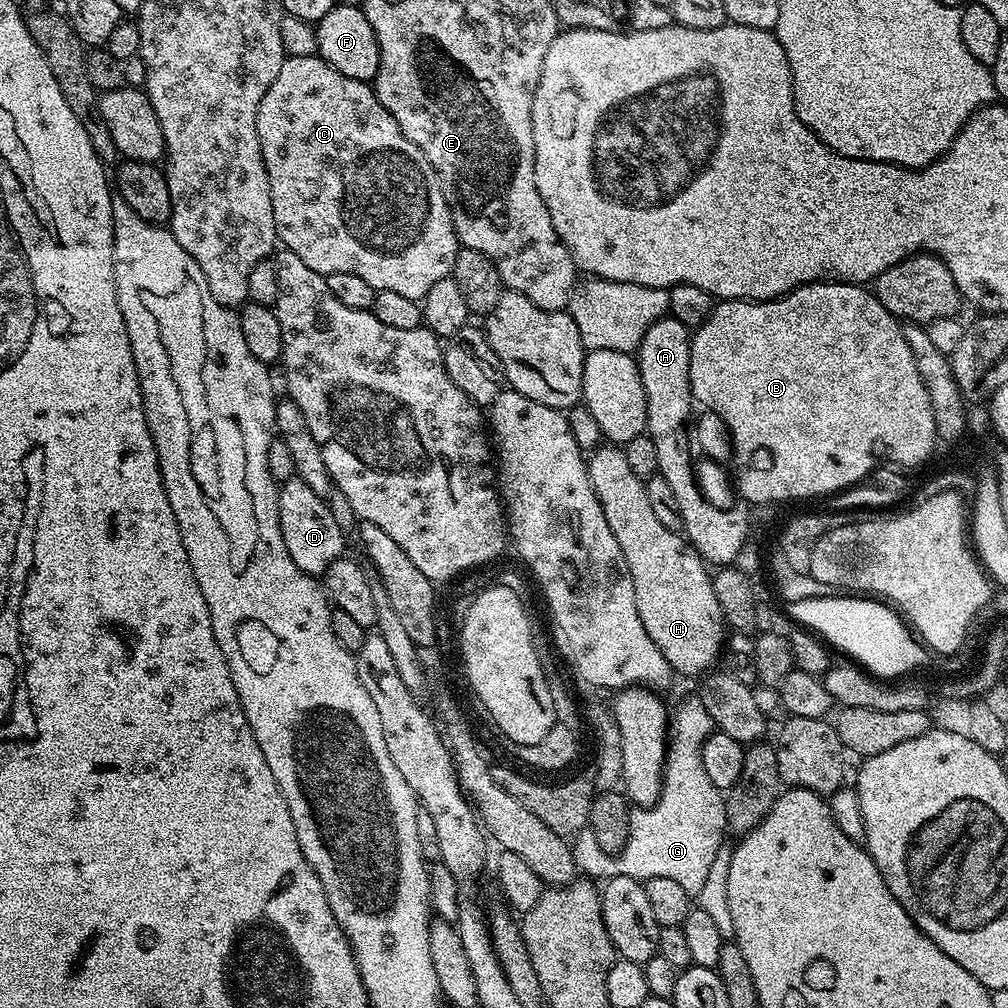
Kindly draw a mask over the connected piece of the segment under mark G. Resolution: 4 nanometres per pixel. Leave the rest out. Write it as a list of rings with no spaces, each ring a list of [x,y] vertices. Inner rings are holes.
[[[692,694],[686,697],[677,708],[671,709],[668,756],[664,759],[664,785],[660,791],[660,797],[643,810],[633,811],[626,846],[615,855],[602,850],[602,846],[598,846],[598,838],[594,838],[591,830],[584,830],[575,837],[576,867],[585,877],[629,876],[641,882],[650,878],[671,878],[689,894],[702,890],[706,882],[706,874],[710,870],[710,865],[714,863],[714,854],[718,854],[718,846],[725,843],[728,827],[724,805],[725,793],[713,789],[710,778],[706,778],[706,770],[702,767],[702,746],[713,731],[714,725],[710,710],[706,710],[699,695]]]

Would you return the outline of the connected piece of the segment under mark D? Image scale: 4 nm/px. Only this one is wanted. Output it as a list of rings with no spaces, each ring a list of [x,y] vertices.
[[[297,475],[279,485],[276,497],[282,542],[286,542],[290,558],[294,558],[294,566],[298,566],[298,570],[302,570],[307,576],[323,577],[330,562],[345,555],[346,532],[338,526],[331,503],[325,497],[314,494],[314,490],[310,490],[310,486],[306,486],[306,482],[302,482],[302,478]]]

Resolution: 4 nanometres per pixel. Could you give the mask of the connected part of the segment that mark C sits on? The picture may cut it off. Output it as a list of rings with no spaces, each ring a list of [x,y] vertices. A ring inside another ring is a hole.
[[[319,55],[285,58],[282,62],[282,70],[278,70],[278,78],[270,82],[270,90],[266,90],[258,106],[258,142],[262,146],[262,158],[270,182],[270,206],[274,210],[277,241],[287,251],[298,254],[298,258],[302,258],[302,262],[306,262],[310,270],[320,273],[323,277],[335,272],[358,274],[358,278],[370,282],[370,286],[374,286],[377,292],[394,290],[405,298],[418,301],[423,301],[424,295],[428,293],[430,286],[434,286],[434,282],[442,282],[451,277],[454,258],[462,245],[456,239],[452,211],[448,208],[446,198],[442,194],[438,174],[434,166],[430,166],[426,154],[422,154],[422,150],[418,150],[418,146],[414,146],[414,142],[410,142],[410,138],[402,134],[398,122],[394,122],[390,110],[382,106],[371,83],[346,78],[346,74],[338,74],[338,70],[334,70],[334,66],[321,60]]]

